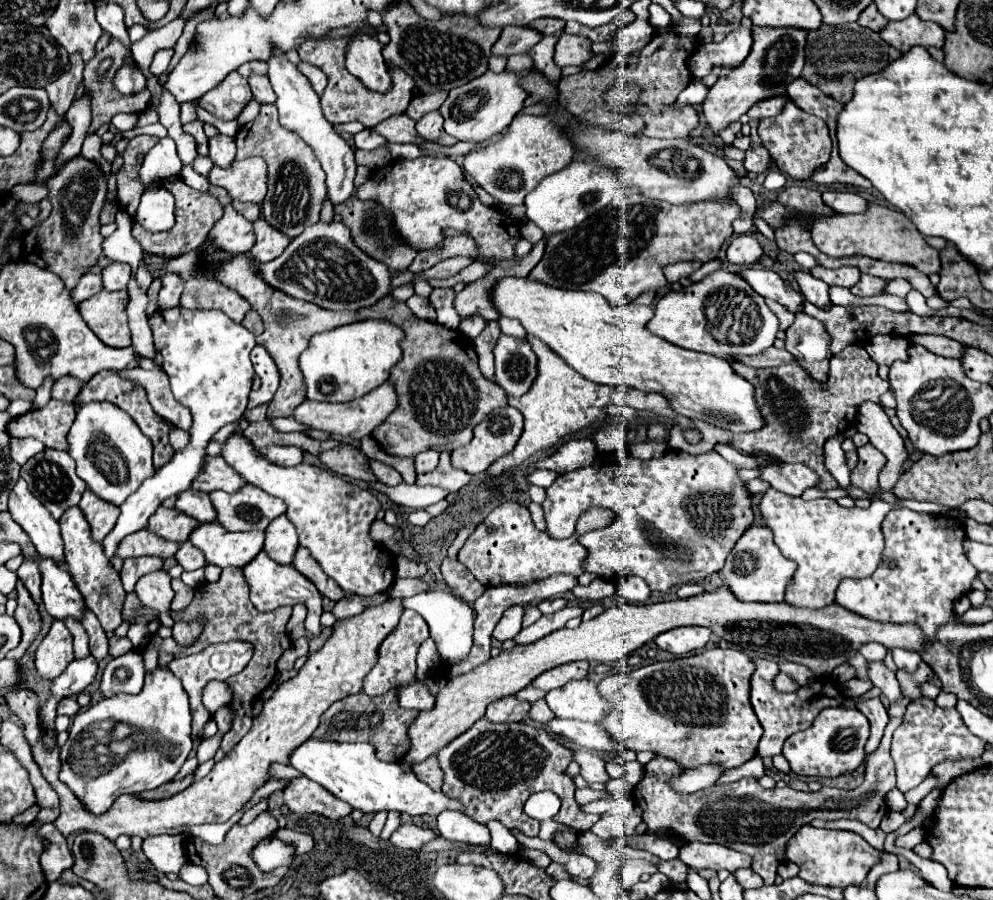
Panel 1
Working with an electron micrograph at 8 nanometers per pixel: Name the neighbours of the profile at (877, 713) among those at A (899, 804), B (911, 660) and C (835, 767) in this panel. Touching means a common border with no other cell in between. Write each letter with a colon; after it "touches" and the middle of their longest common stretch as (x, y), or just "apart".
A: apart
B: apart
C: touches (869, 728)

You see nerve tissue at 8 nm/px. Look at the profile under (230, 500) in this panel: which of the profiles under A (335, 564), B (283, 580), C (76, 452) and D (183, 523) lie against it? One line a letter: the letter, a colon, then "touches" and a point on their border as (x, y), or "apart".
A: touches (270, 494)
B: apart
C: apart
D: apart

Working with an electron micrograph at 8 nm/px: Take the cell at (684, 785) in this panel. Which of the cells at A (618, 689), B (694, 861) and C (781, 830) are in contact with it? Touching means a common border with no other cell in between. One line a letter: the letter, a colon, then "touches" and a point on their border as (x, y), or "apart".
A: touches (703, 765)
B: apart
C: touches (682, 792)

